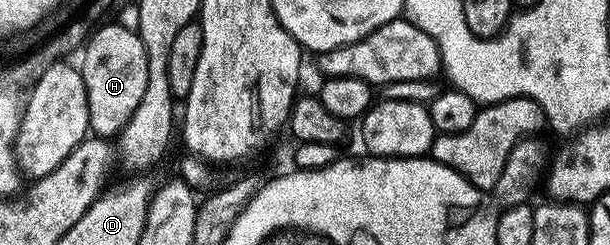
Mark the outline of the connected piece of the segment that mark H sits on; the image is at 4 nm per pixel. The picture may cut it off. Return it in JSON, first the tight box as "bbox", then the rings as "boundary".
{"bbox":[79,24,147,140],"boundary":[[[120,24],[100,25],[83,46],[79,69],[87,92],[89,128],[96,137],[106,140],[120,135],[121,129],[135,116],[135,108],[147,92],[147,48],[137,31]]]}

